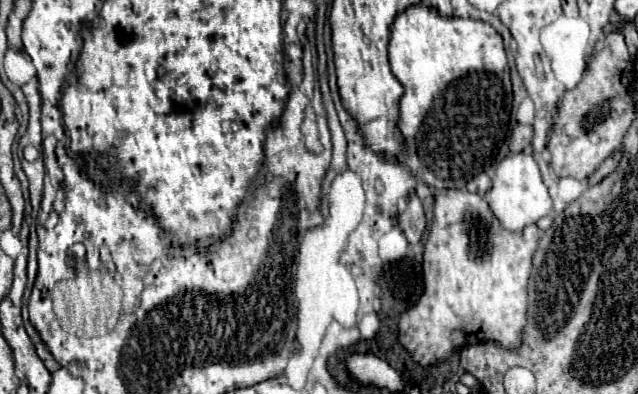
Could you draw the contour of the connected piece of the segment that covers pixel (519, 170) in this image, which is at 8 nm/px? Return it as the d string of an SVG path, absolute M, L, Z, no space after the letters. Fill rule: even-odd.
M522 151L522 153L510 153L498 167L492 177L492 191L484 195L488 201L494 217L500 221L504 229L510 231L520 231L526 225L536 223L544 215L552 213L552 199L548 195L548 187L542 181L538 163L534 161L532 153Z

